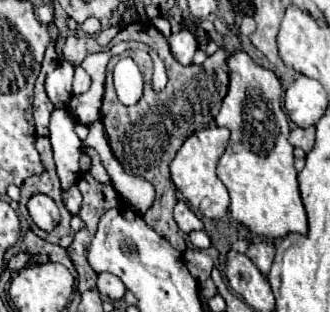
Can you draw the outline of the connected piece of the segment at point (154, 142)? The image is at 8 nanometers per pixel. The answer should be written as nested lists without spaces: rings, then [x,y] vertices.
[[[137,21],[137,23],[123,27],[111,45],[125,41],[125,39],[141,41],[141,43],[149,45],[151,49],[155,49],[159,53],[159,57],[165,61],[169,83],[163,91],[155,91],[151,85],[151,73],[147,71],[143,75],[145,77],[143,99],[135,107],[127,107],[127,105],[119,103],[115,87],[113,87],[113,63],[117,59],[117,57],[113,57],[107,67],[107,83],[105,83],[105,95],[103,95],[103,105],[101,105],[101,121],[107,131],[109,147],[111,147],[113,155],[119,159],[119,163],[125,169],[131,167],[133,173],[137,171],[137,175],[145,177],[147,181],[151,181],[155,185],[155,191],[157,191],[155,203],[143,215],[143,219],[147,221],[147,225],[153,231],[163,235],[179,253],[185,253],[187,245],[179,233],[175,219],[173,219],[173,207],[177,203],[177,197],[175,197],[175,183],[171,181],[171,173],[169,173],[169,163],[175,157],[175,151],[183,145],[183,139],[187,139],[187,135],[191,135],[191,129],[199,131],[199,127],[207,127],[215,119],[215,115],[221,107],[221,101],[229,89],[229,67],[227,67],[229,51],[225,51],[225,47],[219,47],[217,55],[207,57],[207,61],[203,65],[183,67],[173,59],[167,39],[151,23]]]

